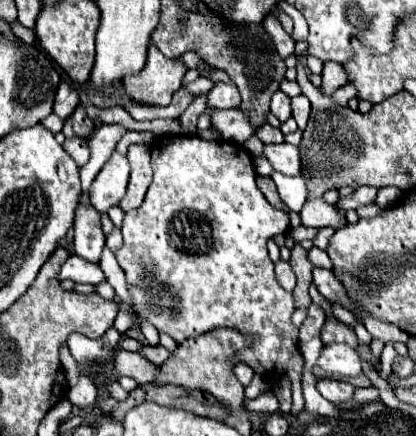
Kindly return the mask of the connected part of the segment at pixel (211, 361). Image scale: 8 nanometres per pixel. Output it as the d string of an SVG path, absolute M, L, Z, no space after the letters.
M228 328L184 340L178 346L178 350L162 364L154 384L174 384L186 390L206 390L218 402L222 402L232 414L238 414L244 404L244 388L234 378L232 364L230 364L230 356L234 356L238 348L242 348L242 336L238 336L236 332L230 332Z

